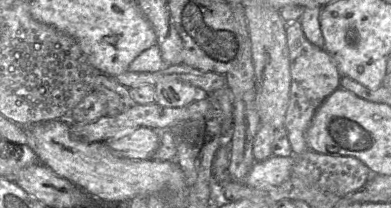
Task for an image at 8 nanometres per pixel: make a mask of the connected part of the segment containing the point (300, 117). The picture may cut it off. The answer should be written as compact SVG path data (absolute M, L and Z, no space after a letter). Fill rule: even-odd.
M301 21L287 23L287 46L290 61L290 98L285 117L285 133L292 153L299 156L308 150L306 132L312 117L322 102L340 88L341 75L338 68L324 48L313 45L305 36Z

